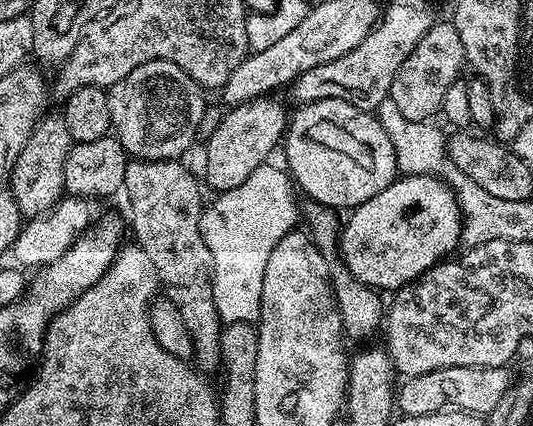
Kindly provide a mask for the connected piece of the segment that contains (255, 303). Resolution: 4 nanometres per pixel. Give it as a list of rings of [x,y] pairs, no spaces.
[[[274,162],[264,163],[256,170],[252,170],[252,174],[248,174],[248,178],[240,186],[217,193],[213,197],[215,200],[205,205],[202,214],[202,237],[212,254],[212,298],[216,302],[218,318],[223,325],[234,322],[254,324],[257,321],[261,312],[261,286],[268,258],[271,257],[276,244],[299,223],[300,204],[299,201],[294,201],[295,187],[289,175],[279,168]]]

